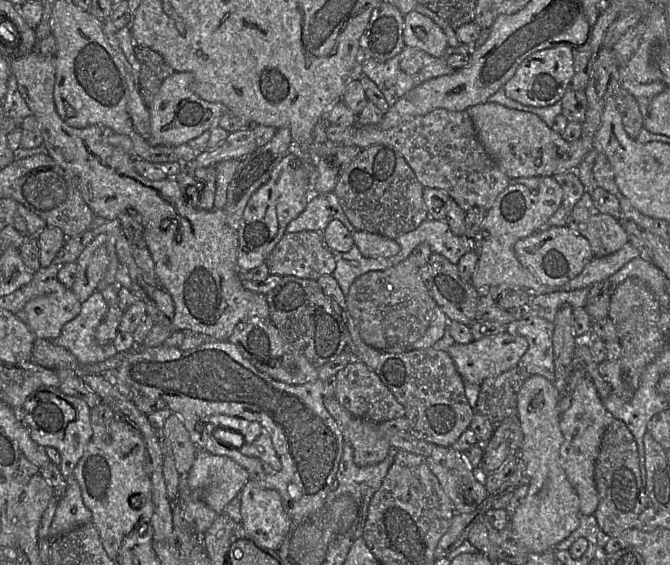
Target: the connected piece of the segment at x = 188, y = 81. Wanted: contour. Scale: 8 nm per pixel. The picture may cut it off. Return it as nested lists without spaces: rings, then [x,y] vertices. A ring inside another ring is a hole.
[[[175,72],[162,80],[161,86],[148,107],[150,115],[150,138],[152,146],[175,147],[187,144],[199,137],[205,131],[216,127],[220,117],[227,108],[216,102],[207,102],[200,98],[193,90],[194,78],[190,72]]]

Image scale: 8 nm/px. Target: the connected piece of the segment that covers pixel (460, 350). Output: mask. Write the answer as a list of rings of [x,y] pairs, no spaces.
[[[505,332],[495,336],[474,340],[468,344],[454,344],[447,353],[465,382],[481,384],[486,378],[498,376],[516,366],[528,349],[525,337]]]

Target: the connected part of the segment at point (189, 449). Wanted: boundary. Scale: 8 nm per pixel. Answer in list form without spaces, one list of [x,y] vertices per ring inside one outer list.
[[[174,413],[170,415],[162,431],[170,441],[176,470],[180,475],[188,474],[195,461],[198,448],[192,442],[180,416]]]

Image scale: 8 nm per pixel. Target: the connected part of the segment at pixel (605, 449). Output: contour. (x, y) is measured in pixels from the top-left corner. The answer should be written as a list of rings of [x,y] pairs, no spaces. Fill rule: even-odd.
[[[615,419],[605,430],[595,463],[594,479],[599,495],[594,515],[605,537],[617,537],[634,528],[639,515],[651,506],[651,500],[641,477],[637,442],[622,420]]]

